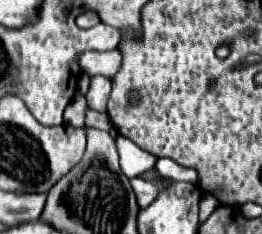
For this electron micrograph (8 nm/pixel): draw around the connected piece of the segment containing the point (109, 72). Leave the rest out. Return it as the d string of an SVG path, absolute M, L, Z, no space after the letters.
M112 49L112 51L88 51L80 57L80 67L84 69L84 73L88 75L104 75L110 77L116 75L116 71L120 71L120 49Z

